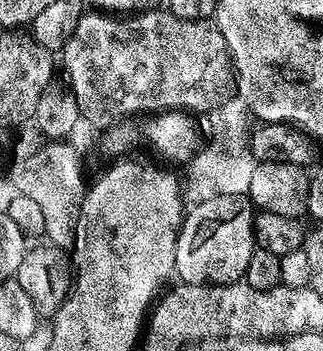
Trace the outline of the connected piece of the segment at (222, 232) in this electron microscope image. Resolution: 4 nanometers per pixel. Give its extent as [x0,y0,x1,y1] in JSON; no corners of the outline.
[176,196,255,285]

